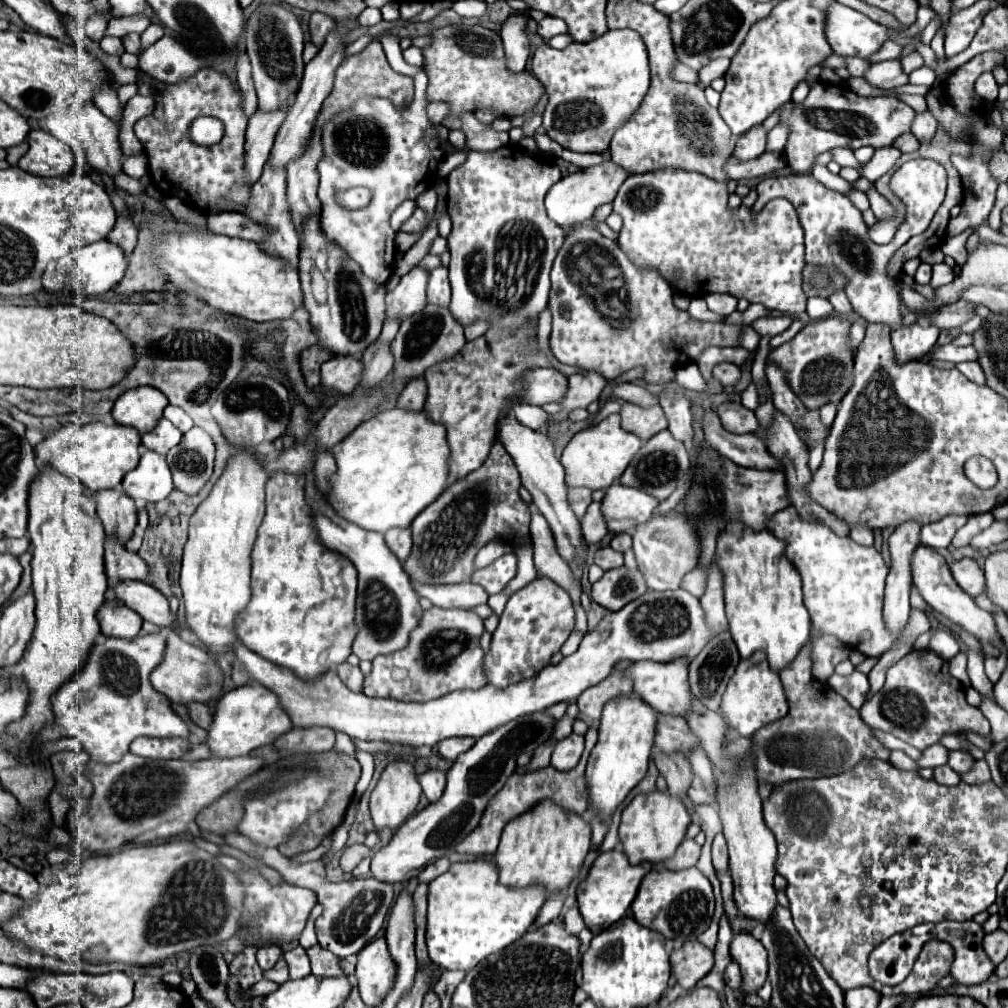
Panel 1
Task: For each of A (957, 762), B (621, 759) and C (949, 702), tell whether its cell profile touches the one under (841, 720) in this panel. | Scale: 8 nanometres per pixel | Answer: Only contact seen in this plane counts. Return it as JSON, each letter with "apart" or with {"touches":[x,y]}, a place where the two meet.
{"A":"apart","B":"apart","C":{"touches":[864,721]}}

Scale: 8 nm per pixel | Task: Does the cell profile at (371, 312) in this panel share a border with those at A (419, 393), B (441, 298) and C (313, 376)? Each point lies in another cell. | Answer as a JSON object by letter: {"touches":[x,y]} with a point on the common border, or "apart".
{"A":"apart","B":"apart","C":{"touches":[326,348]}}

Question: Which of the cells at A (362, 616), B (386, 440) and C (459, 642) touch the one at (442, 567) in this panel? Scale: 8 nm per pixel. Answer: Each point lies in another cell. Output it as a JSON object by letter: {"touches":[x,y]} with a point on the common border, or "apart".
{"A":{"touches":[406,572]},"B":{"touches":[429,503]},"C":"apart"}

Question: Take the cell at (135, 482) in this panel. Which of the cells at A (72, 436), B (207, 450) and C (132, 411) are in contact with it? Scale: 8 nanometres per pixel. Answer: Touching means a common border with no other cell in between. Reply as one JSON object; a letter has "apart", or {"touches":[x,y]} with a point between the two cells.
{"A":{"touches":[131,469]},"B":{"touches":[170,472]},"C":"apart"}

